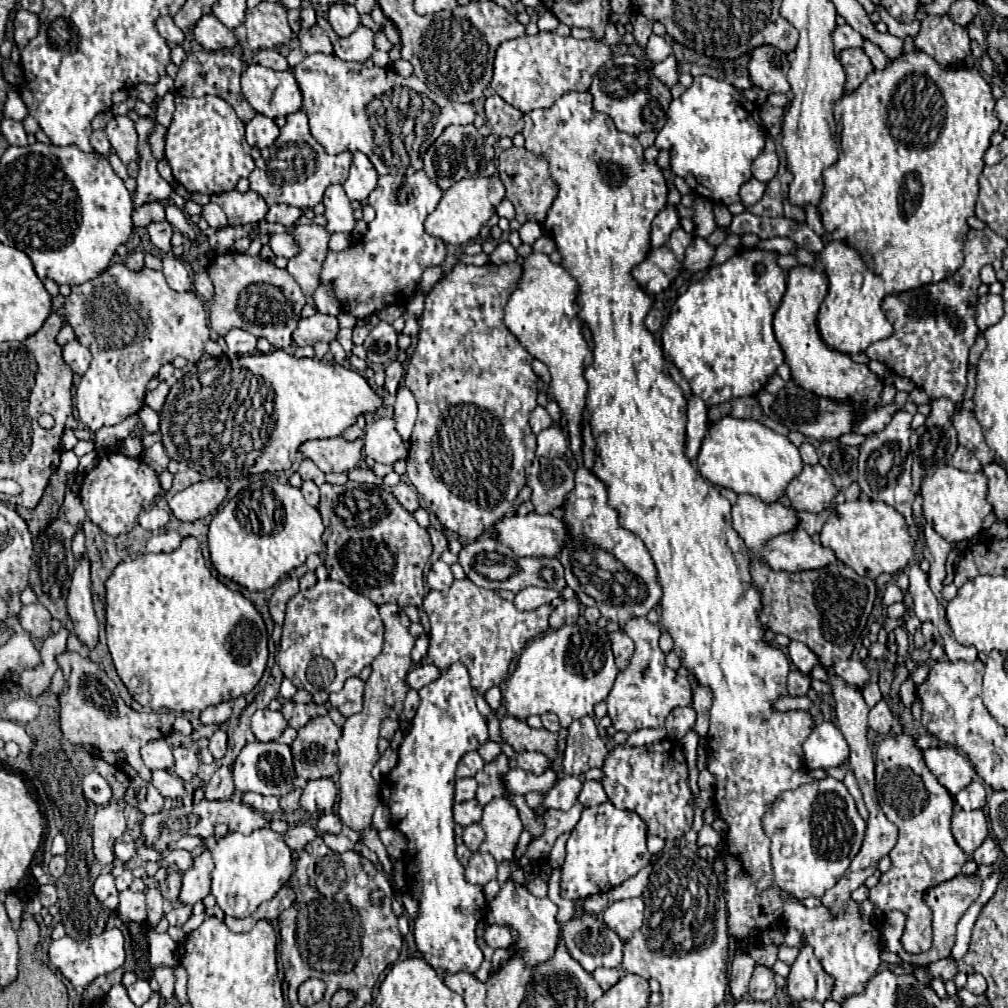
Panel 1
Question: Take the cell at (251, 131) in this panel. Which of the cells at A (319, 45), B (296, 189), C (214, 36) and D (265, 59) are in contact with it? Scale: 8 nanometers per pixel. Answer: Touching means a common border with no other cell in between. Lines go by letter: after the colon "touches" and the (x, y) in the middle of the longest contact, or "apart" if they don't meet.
A: apart
B: touches (274, 141)
C: apart
D: apart

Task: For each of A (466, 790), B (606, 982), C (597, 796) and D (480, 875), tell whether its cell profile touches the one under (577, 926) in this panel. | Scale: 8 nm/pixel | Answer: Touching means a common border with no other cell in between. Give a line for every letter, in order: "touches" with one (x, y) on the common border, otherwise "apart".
A: apart
B: touches (605, 967)
C: apart
D: apart

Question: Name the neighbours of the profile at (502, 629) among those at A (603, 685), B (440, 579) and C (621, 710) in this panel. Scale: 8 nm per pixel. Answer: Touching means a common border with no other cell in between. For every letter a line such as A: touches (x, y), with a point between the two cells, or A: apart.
A: touches (532, 640)
B: touches (443, 589)
C: apart

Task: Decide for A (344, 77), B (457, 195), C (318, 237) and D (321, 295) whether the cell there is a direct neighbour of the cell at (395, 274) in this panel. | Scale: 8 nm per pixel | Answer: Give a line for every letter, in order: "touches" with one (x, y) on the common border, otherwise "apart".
A: touches (399, 175)
B: touches (428, 216)
C: touches (323, 266)
D: touches (334, 292)

